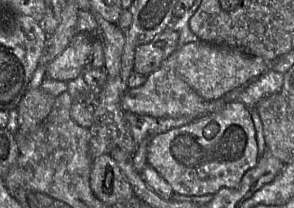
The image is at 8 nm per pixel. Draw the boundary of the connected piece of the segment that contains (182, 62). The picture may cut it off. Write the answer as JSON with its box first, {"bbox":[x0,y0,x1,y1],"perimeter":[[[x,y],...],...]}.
{"bbox":[175,41,269,100],"perimeter":[[[202,41],[178,47],[175,51],[177,74],[204,100],[217,100],[267,71],[269,63],[261,57]]]}

